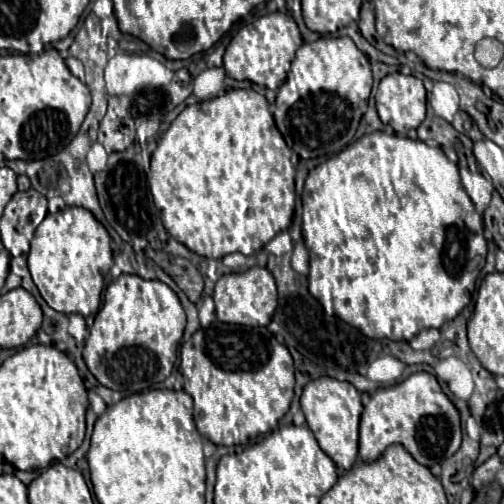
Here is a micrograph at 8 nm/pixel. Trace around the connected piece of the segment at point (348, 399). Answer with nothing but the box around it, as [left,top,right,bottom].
[300,378,362,470]

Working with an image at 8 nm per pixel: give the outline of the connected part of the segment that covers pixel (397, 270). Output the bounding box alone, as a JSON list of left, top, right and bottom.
[302,132,486,342]

